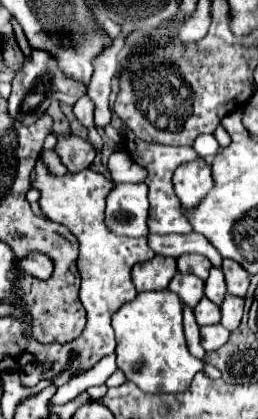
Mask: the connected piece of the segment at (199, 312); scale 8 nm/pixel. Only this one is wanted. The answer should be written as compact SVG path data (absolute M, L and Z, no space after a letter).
M204 296L204 298L198 302L198 306L194 308L194 316L196 316L198 326L218 324L218 322L220 322L220 308Z

